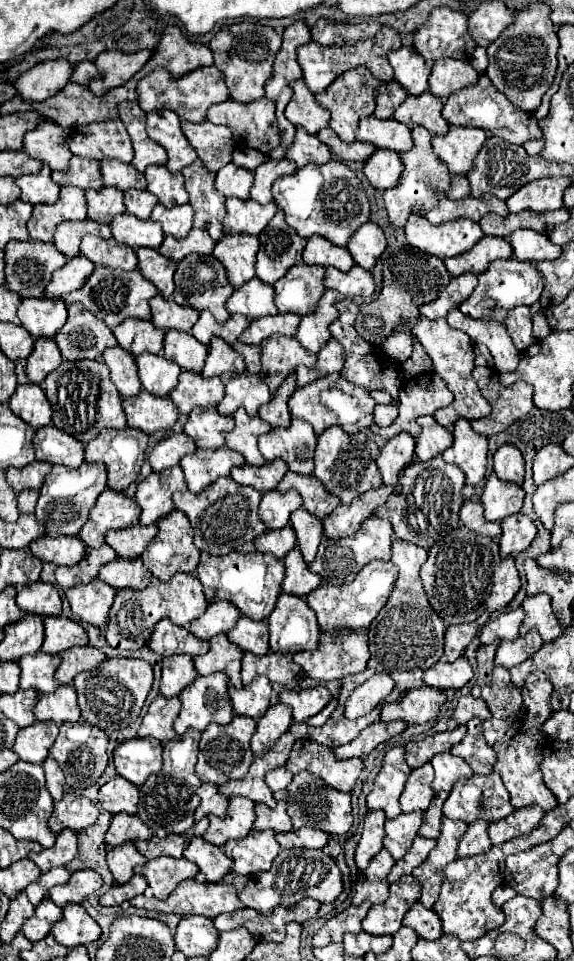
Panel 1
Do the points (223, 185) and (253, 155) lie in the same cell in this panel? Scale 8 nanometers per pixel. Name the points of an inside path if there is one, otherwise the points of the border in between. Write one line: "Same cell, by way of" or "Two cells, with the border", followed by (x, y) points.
Two cells, with the border (232, 161), (233, 164), (238, 164), (239, 166), (242, 166), (243, 168), (249, 169), (251, 170), (251, 172), (254, 172)

